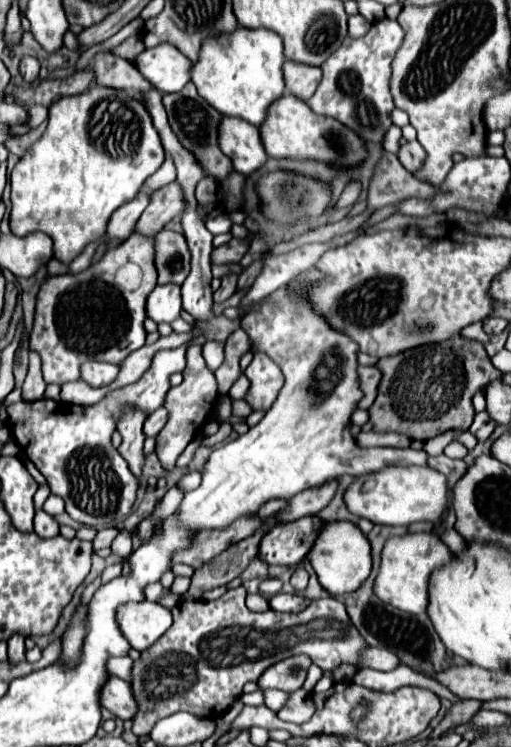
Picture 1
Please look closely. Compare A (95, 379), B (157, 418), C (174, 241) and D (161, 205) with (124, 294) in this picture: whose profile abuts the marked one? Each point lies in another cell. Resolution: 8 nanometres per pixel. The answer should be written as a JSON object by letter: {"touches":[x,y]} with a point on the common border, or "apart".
{"A":{"touches":[96,360]},"B":"apart","C":{"touches":[154,260]},"D":{"touches":[143,233]}}

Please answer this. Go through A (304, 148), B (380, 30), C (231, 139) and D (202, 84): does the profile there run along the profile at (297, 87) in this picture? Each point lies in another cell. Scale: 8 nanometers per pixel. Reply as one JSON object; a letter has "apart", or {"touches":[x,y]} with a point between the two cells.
{"A":{"touches":[295,96]},"B":{"touches":[317,85]},"C":"apart","D":{"touches":[283,76]}}

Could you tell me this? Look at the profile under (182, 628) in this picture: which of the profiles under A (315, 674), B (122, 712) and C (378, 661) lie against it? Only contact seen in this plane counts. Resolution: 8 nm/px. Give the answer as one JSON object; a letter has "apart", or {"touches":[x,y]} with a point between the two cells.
{"A":{"touches":[319,667]},"B":{"touches":[134,699]},"C":{"touches":[362,655]}}

